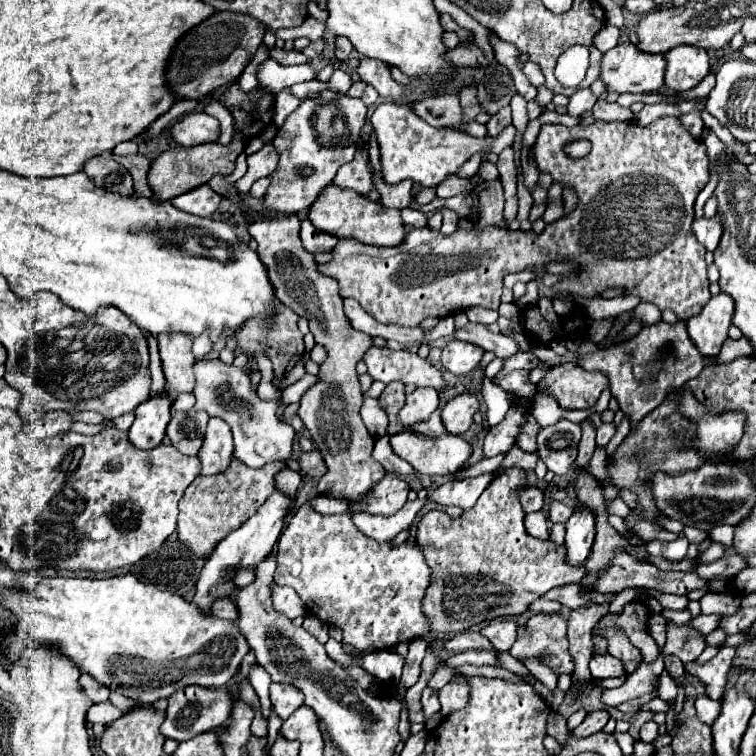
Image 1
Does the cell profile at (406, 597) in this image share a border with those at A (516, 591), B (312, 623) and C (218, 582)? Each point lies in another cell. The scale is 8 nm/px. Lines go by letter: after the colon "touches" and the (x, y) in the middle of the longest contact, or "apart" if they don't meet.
A: touches (428, 585)
B: touches (319, 618)
C: touches (279, 536)

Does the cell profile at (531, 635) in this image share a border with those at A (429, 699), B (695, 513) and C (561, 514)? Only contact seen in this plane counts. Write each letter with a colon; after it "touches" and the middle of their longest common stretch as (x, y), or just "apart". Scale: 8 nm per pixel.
A: apart
B: apart
C: apart

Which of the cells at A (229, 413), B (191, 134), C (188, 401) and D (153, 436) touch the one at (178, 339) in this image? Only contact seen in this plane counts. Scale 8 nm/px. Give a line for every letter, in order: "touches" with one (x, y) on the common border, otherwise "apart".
A: touches (194, 375)
B: apart
C: touches (183, 392)
D: touches (170, 393)

